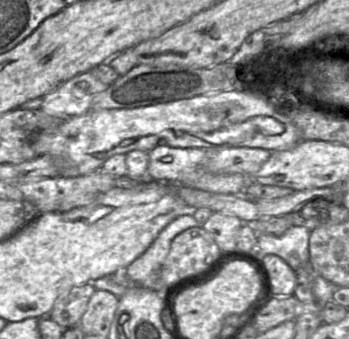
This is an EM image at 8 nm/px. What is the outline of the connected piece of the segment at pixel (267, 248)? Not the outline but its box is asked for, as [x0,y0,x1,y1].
[256,226,310,270]

